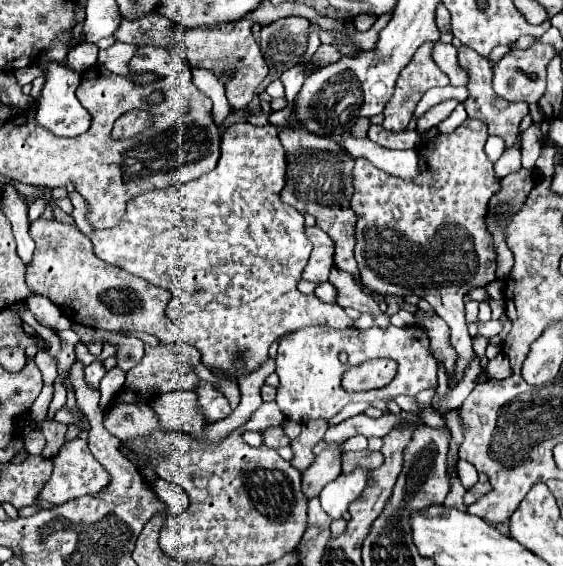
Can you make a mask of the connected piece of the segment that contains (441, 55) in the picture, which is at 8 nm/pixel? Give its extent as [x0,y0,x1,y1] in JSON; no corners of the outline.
[431,44,467,86]

